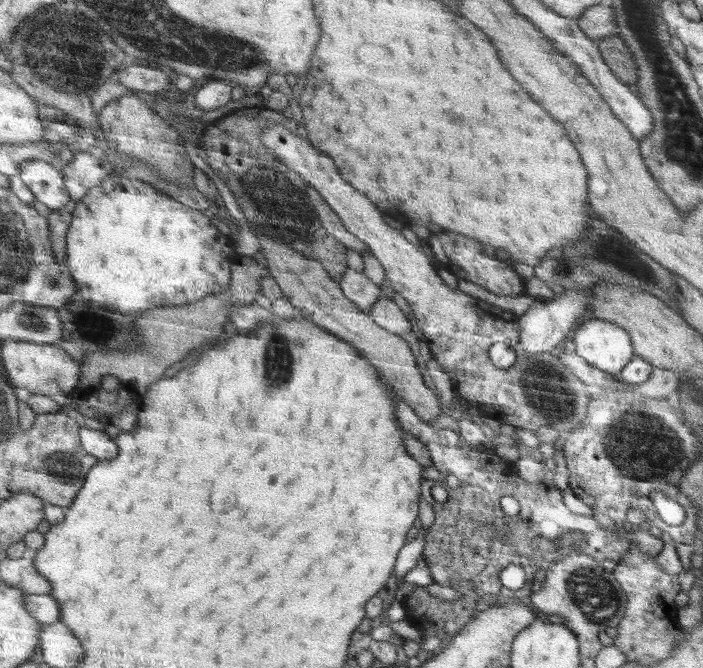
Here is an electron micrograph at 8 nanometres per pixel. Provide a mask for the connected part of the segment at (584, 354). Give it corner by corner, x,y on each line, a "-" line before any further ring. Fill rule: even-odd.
593,318
576,329
572,340
580,358
604,372
616,375
636,355
632,352
630,337
629,332
620,325

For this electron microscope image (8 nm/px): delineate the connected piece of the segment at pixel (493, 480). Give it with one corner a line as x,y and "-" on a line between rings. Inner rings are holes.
392,393
392,400
396,404
398,424
410,432
428,447
431,454
431,462
442,473
444,481
448,475
458,477
462,483
461,487
452,489
446,486
448,500
442,504
443,510
435,509
435,522
431,526
424,542
424,556
434,582
442,586
452,586
452,581
468,579
472,581
478,591
485,594
500,595
505,593
500,585
498,570
508,566
508,564
520,564
524,566
526,572
526,586
522,590
514,592
512,595
518,602
529,605
531,602
531,585
534,582
534,572
542,568
548,570
552,564
556,564
562,557
577,555
578,553
588,553
598,561
606,558
618,561
628,550
630,541
611,532
605,532
597,523
593,515
584,516
574,514
564,503
562,491
557,489
550,481
544,483
528,483
521,480
517,474
516,465
508,462
507,456
497,451
491,446
474,448
464,442
458,430
458,422
447,413
434,423
422,420
398,395
-
502,497
512,497
520,504
520,511
515,516
506,516
502,512
500,499

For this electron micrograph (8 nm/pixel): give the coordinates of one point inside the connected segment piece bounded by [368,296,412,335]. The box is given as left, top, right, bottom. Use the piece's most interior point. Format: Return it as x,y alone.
384,311

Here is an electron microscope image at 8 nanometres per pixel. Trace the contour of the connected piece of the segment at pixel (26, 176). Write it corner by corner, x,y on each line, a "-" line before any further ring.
32,160
24,165
21,177
34,191
37,200
46,204
52,210
65,207
70,200
66,176
53,163
45,160

